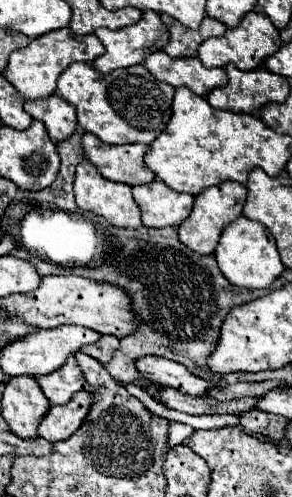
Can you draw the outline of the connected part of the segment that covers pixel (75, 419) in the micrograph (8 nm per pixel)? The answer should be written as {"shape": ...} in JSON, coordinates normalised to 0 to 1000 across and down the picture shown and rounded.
{"shape":[[[267,787],[240,811],[178,815],[178,823],[144,839],[130,855],[130,875],[158,887],[212,887],[233,883],[288,847],[308,823],[315,799],[301,787]]]}

